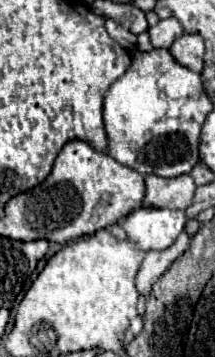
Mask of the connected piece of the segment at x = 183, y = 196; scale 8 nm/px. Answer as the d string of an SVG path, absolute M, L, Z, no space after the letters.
M155 174L145 176L145 198L141 206L169 206L171 210L185 210L193 202L195 182L189 174L177 178L161 178Z

